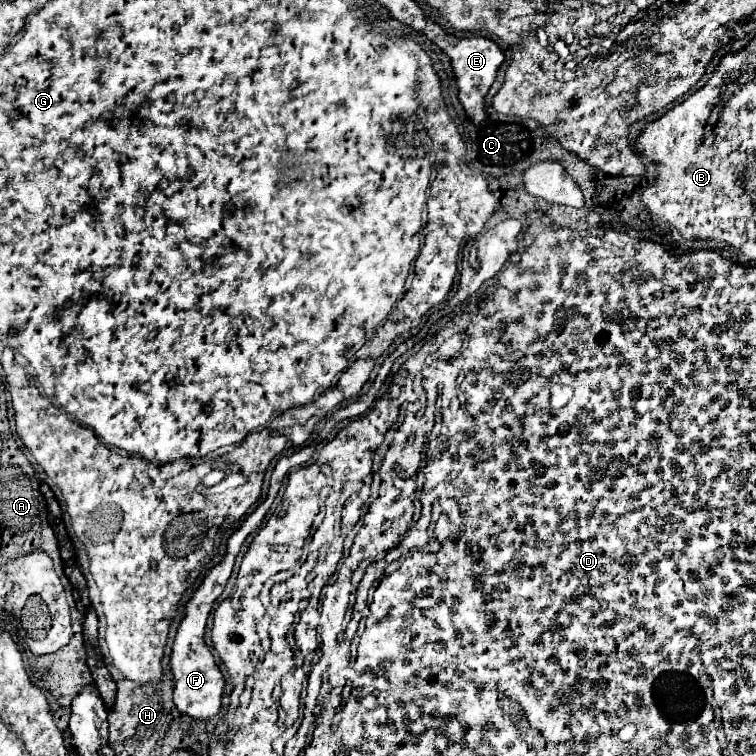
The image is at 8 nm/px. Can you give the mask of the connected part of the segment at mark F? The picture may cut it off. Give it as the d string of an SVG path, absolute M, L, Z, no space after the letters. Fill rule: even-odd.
M271 483L266 499L245 518L245 522L241 524L241 528L237 532L231 534L231 538L227 540L227 552L223 556L223 560L211 568L203 582L199 584L199 588L193 590L193 596L189 598L189 602L185 604L185 616L181 618L179 622L179 628L177 628L177 634L175 634L175 642L173 642L173 650L171 650L171 672L173 672L173 702L175 706L181 710L181 714L187 714L191 718L197 718L197 720L207 720L211 716L215 716L219 712L219 706L221 706L221 696L223 696L223 674L219 672L215 660L213 660L213 654L209 652L207 644L205 644L205 624L207 624L207 616L209 612L213 610L213 604L215 600L221 596L229 576L231 576L231 570L233 570L235 556L239 554L245 538L259 528L259 524L265 519L267 512L271 508L278 491L280 489L280 483Z

